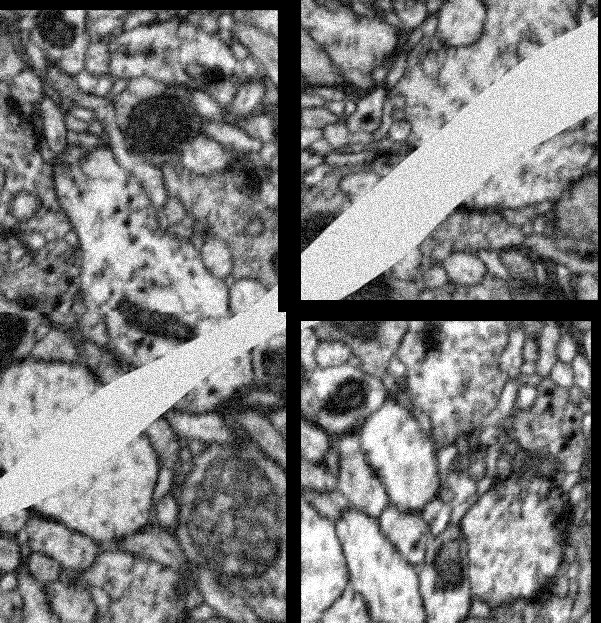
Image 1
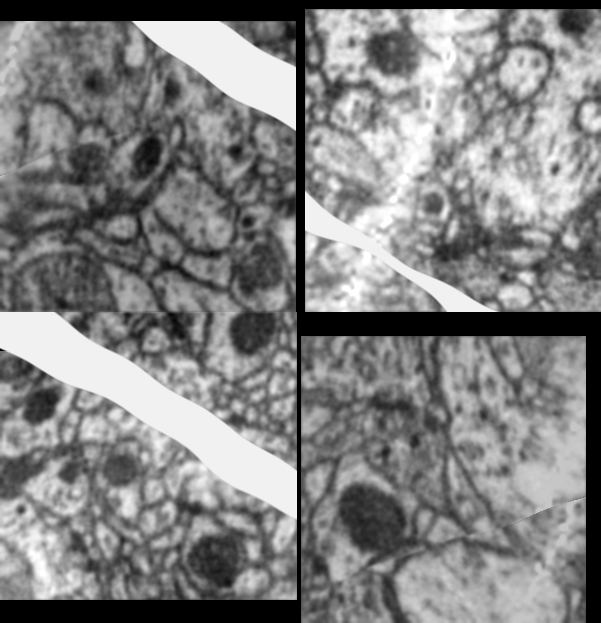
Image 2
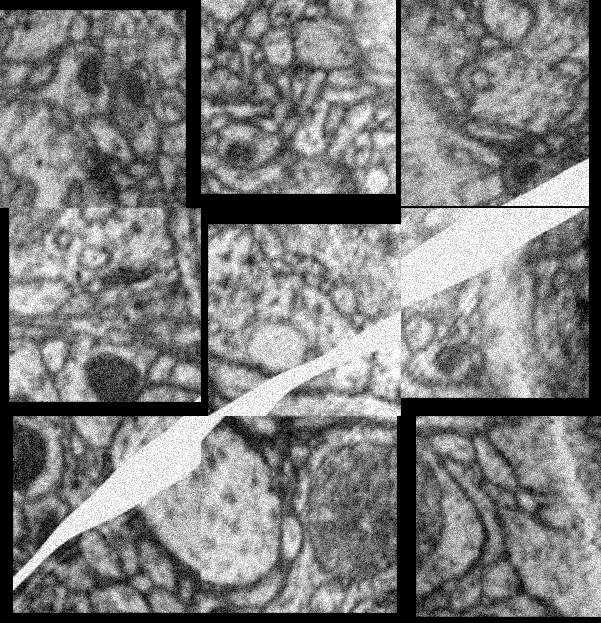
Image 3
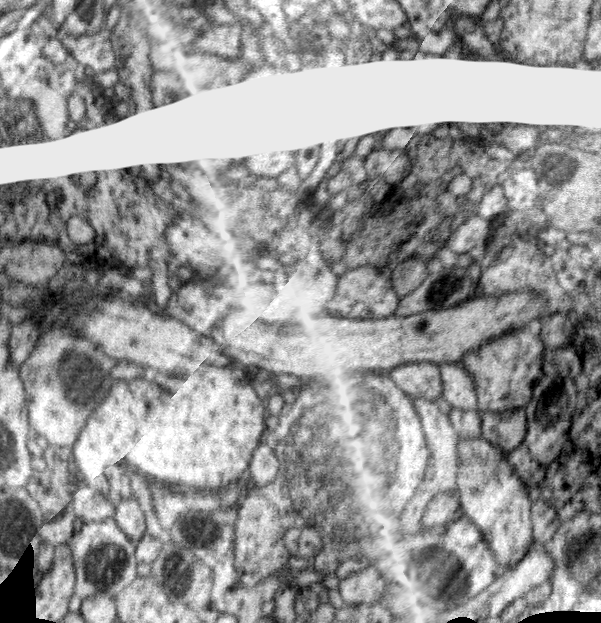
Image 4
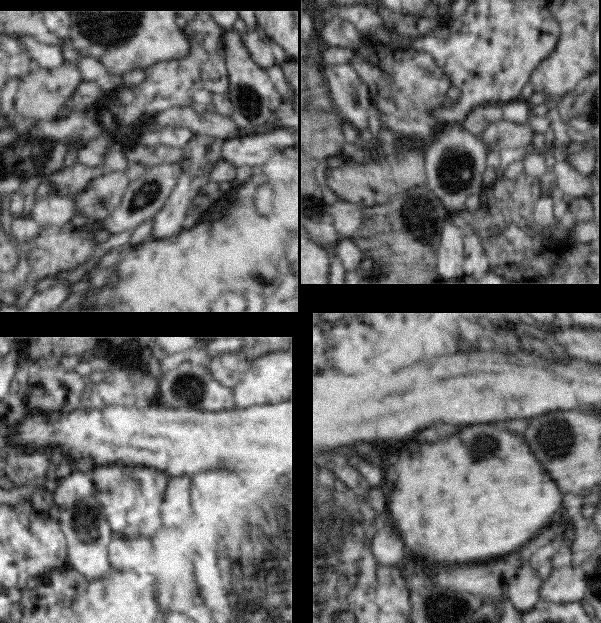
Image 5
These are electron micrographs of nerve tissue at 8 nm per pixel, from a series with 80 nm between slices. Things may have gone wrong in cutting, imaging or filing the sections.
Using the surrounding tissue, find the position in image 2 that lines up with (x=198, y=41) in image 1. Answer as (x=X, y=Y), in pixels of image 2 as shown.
(x=273, y=437)

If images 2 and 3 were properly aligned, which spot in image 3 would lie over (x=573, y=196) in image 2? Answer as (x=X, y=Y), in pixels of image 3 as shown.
(x=561, y=112)

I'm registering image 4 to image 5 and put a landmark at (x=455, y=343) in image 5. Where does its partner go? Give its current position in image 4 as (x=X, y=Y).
(x=171, y=301)

